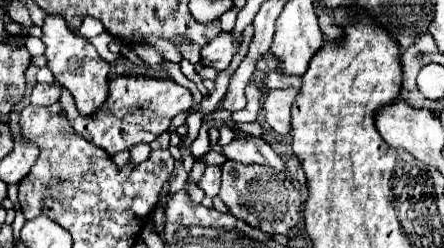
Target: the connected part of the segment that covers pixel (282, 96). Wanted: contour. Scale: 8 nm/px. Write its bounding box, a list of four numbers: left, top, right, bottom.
[264,88,298,134]

